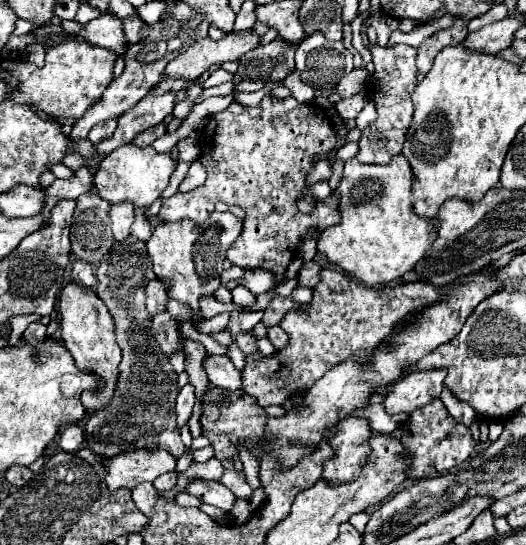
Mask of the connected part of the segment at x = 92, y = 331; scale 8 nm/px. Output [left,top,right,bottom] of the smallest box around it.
[58,283,122,413]

